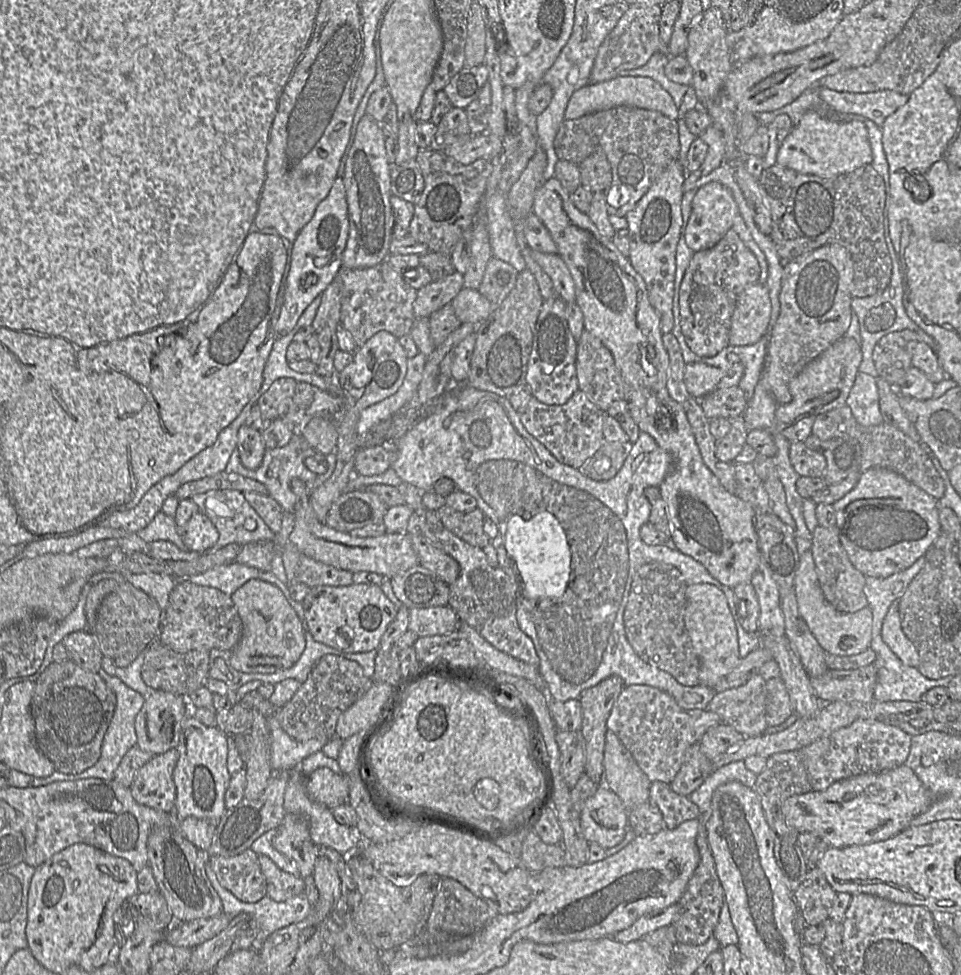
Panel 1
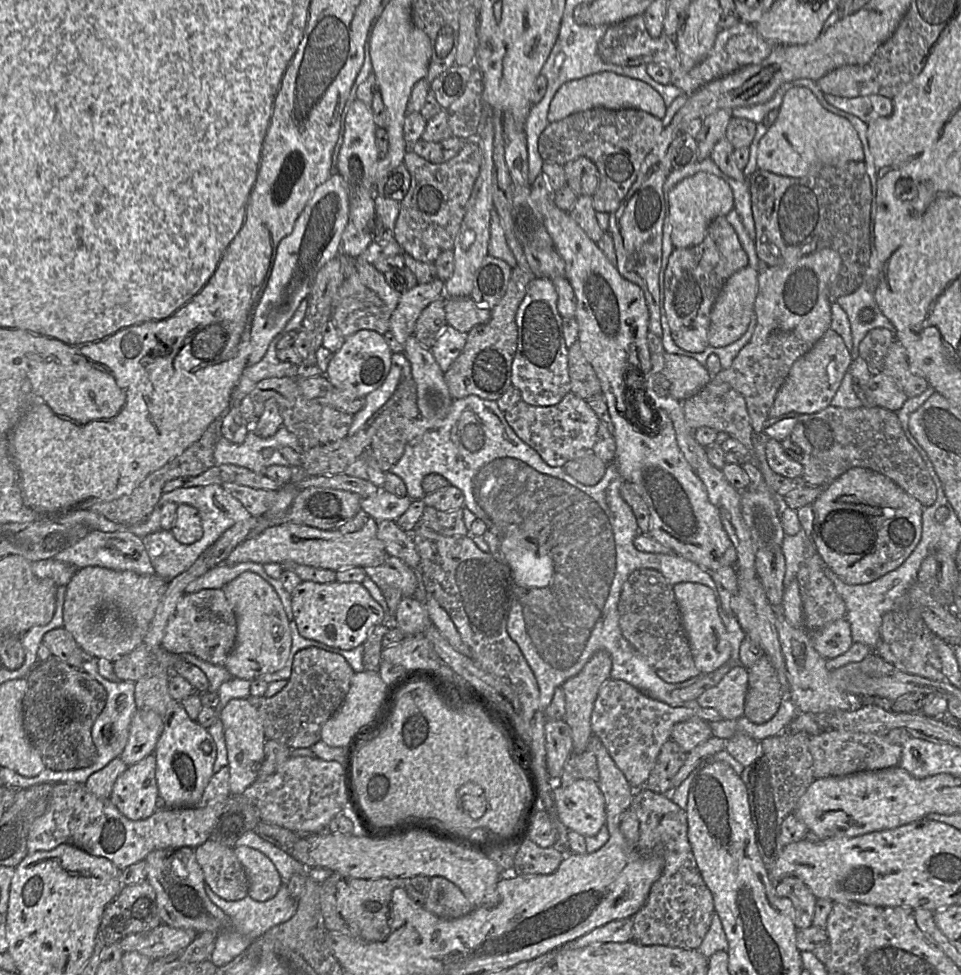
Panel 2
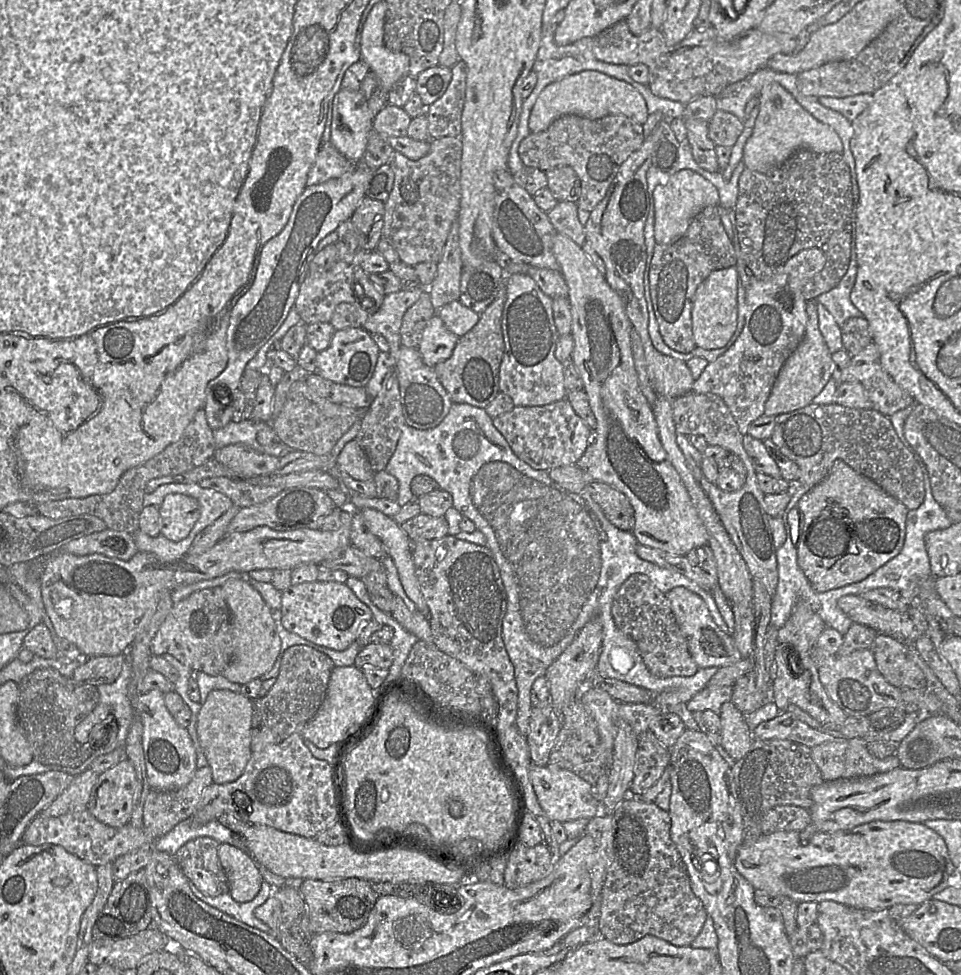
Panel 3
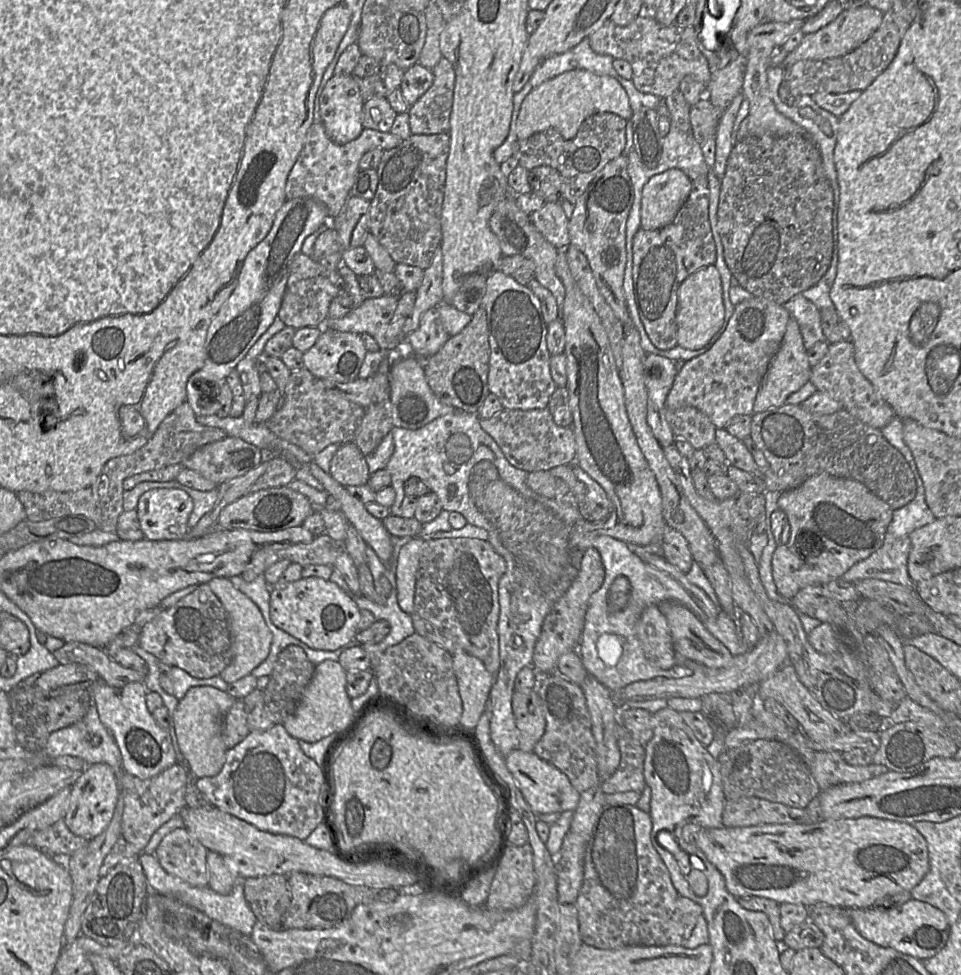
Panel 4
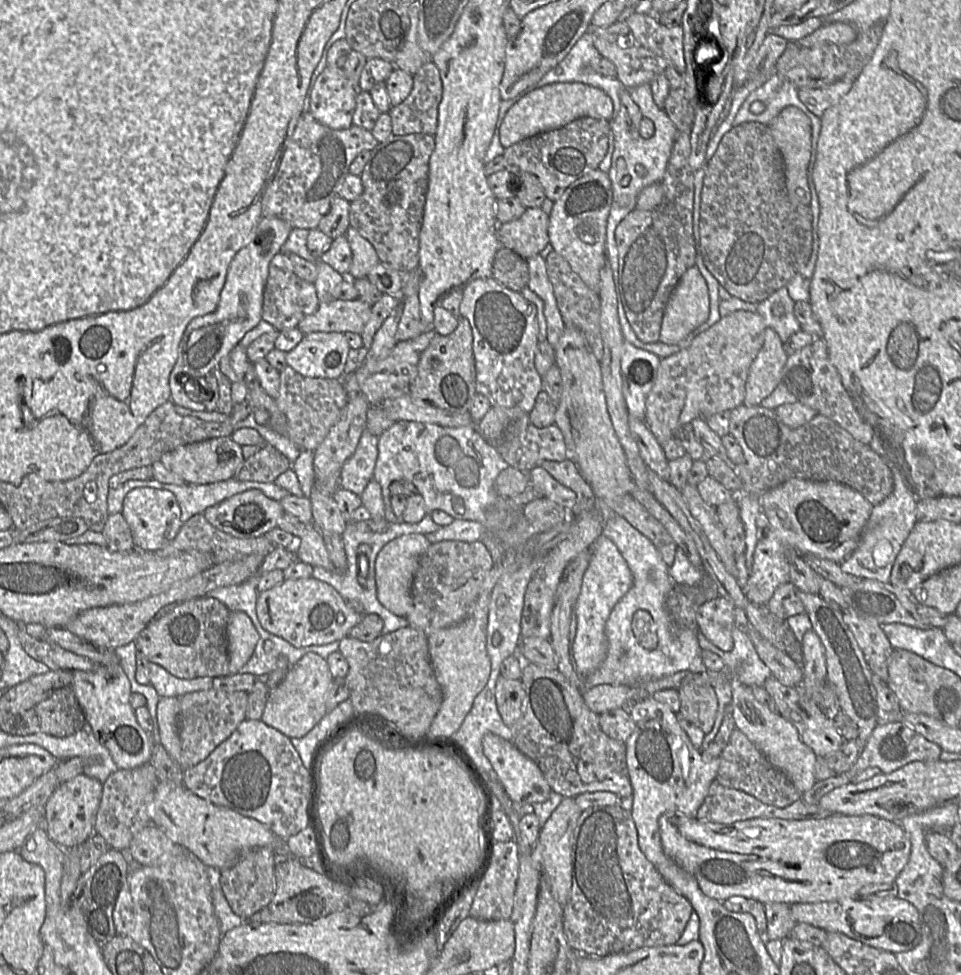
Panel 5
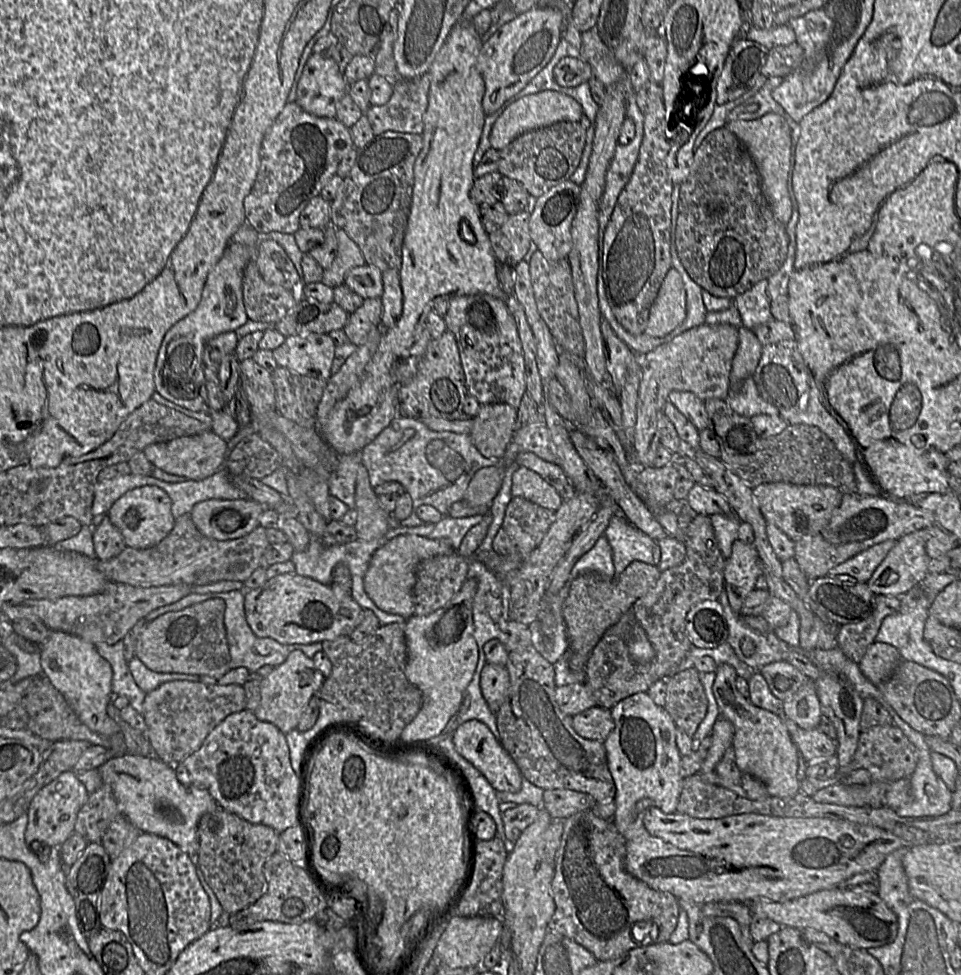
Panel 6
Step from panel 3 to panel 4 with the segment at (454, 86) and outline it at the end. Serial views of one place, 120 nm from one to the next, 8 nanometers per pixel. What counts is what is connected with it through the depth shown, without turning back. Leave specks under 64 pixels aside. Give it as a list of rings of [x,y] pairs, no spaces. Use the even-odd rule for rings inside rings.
[[[441,58],[432,70],[434,80],[431,87],[413,105],[411,105],[407,111],[409,114],[409,127],[412,134],[448,133],[450,129],[455,71],[452,64],[445,58]]]

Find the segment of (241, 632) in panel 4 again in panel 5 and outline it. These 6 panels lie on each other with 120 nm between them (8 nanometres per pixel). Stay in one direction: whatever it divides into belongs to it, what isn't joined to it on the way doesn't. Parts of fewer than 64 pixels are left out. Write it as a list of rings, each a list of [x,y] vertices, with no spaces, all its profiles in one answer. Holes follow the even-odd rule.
[[[242,611],[229,612],[227,626],[228,675],[237,674],[249,661],[259,640],[250,617]]]

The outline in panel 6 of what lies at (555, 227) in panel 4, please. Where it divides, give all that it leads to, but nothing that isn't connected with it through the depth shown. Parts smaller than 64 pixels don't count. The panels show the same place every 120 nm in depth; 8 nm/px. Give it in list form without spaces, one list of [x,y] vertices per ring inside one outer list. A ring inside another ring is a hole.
[[[528,210],[510,215],[507,221],[489,234],[493,254],[499,264],[514,266],[525,260],[533,242]]]

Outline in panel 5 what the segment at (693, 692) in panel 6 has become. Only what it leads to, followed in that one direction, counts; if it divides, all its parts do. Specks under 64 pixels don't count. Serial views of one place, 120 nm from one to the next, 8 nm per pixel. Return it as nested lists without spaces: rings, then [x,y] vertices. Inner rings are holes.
[[[686,684],[677,688],[680,709],[677,715],[699,727],[705,734],[713,728],[718,699],[710,685]]]

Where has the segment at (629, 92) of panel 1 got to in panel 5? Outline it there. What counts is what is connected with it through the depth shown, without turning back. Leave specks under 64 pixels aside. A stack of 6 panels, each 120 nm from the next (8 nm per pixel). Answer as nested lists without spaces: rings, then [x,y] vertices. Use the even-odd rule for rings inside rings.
[[[580,82],[553,83],[521,97],[507,111],[499,127],[499,140],[507,148],[536,134],[559,129],[578,118],[609,120],[613,113],[613,101],[603,90]]]

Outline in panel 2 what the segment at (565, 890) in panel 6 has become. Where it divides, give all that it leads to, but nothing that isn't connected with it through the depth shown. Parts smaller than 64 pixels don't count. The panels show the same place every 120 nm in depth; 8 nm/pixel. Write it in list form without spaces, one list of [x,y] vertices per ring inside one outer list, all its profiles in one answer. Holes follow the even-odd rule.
[[[642,788],[635,792],[629,810],[634,811],[639,820],[639,838],[632,849],[642,856],[659,855],[664,862],[662,873],[652,885],[645,904],[631,917],[631,941],[698,950],[715,909],[712,893],[702,878],[687,838],[685,809],[664,794]]]

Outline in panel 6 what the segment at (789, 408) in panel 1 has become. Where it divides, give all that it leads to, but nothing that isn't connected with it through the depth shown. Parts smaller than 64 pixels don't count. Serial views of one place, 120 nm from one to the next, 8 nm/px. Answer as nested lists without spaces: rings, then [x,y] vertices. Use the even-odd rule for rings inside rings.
[[[739,327],[739,344],[732,363],[731,389],[739,388],[740,384],[751,378],[755,372],[763,345],[753,332],[753,329]]]

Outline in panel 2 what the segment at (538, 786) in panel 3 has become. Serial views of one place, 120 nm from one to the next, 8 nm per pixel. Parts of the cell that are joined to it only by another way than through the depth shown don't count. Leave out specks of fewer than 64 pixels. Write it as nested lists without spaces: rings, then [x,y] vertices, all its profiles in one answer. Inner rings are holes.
[[[592,780],[556,784],[552,797],[559,820],[583,836],[595,836],[606,825],[605,798]]]

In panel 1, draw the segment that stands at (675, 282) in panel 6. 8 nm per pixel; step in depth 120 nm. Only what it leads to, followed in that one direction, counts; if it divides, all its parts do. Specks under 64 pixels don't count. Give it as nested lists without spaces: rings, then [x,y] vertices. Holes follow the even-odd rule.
[[[757,282],[738,297],[731,318],[729,345],[753,344],[765,339],[770,327],[773,303],[767,285]]]

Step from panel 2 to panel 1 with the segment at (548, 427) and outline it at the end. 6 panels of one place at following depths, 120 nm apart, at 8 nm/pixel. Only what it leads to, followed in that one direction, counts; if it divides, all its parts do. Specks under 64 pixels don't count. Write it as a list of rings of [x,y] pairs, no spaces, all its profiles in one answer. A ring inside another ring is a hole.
[[[578,390],[564,404],[548,405],[532,397],[524,408],[517,410],[520,420],[534,438],[542,443],[560,462],[579,469],[604,444],[603,426],[606,412]]]

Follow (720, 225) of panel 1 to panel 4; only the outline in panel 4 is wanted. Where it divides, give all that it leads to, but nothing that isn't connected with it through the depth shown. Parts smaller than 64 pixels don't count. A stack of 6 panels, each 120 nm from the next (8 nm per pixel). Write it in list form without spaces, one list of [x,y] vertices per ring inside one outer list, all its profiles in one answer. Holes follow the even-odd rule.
[[[673,168],[652,177],[641,193],[641,228],[658,230],[675,219],[692,189],[692,180]]]

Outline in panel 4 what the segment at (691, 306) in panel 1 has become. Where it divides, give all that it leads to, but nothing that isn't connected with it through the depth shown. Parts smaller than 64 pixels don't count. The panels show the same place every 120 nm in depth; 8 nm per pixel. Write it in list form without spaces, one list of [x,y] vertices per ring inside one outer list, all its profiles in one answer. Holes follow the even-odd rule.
[[[704,176],[691,180],[689,197],[673,222],[658,230],[640,228],[631,242],[630,273],[635,307],[649,339],[660,350],[677,346],[676,314],[681,283],[701,268],[714,265],[717,258],[709,220],[708,181]]]

